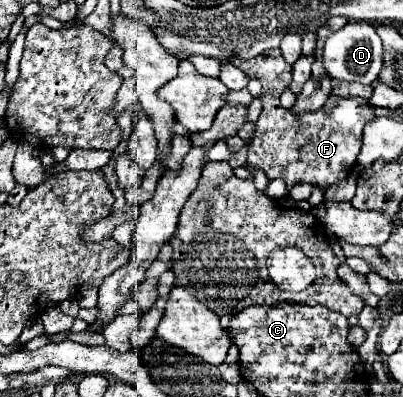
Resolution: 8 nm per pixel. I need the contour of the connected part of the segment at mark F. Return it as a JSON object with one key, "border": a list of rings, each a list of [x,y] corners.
{"border":[[[272,48],[252,60],[230,60],[248,78],[258,78],[262,82],[262,114],[256,120],[256,136],[250,142],[248,164],[262,168],[268,178],[282,178],[286,188],[298,182],[318,184],[326,188],[348,178],[362,146],[362,128],[366,122],[374,120],[376,106],[362,102],[354,96],[342,98],[342,106],[322,106],[316,112],[302,114],[302,118],[292,118],[286,108],[280,106],[280,96],[289,87],[292,79],[292,66],[280,54],[280,48]]]}

